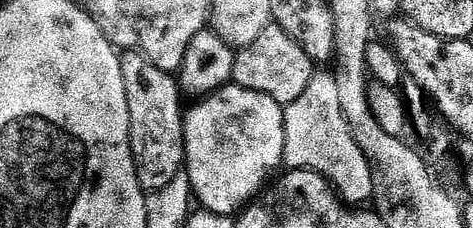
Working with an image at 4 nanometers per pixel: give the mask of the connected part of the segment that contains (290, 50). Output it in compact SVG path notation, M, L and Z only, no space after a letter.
M276 23L269 26L250 45L236 50L233 59L232 84L271 95L280 105L287 106L311 83L315 72L314 58L309 57L301 43Z

